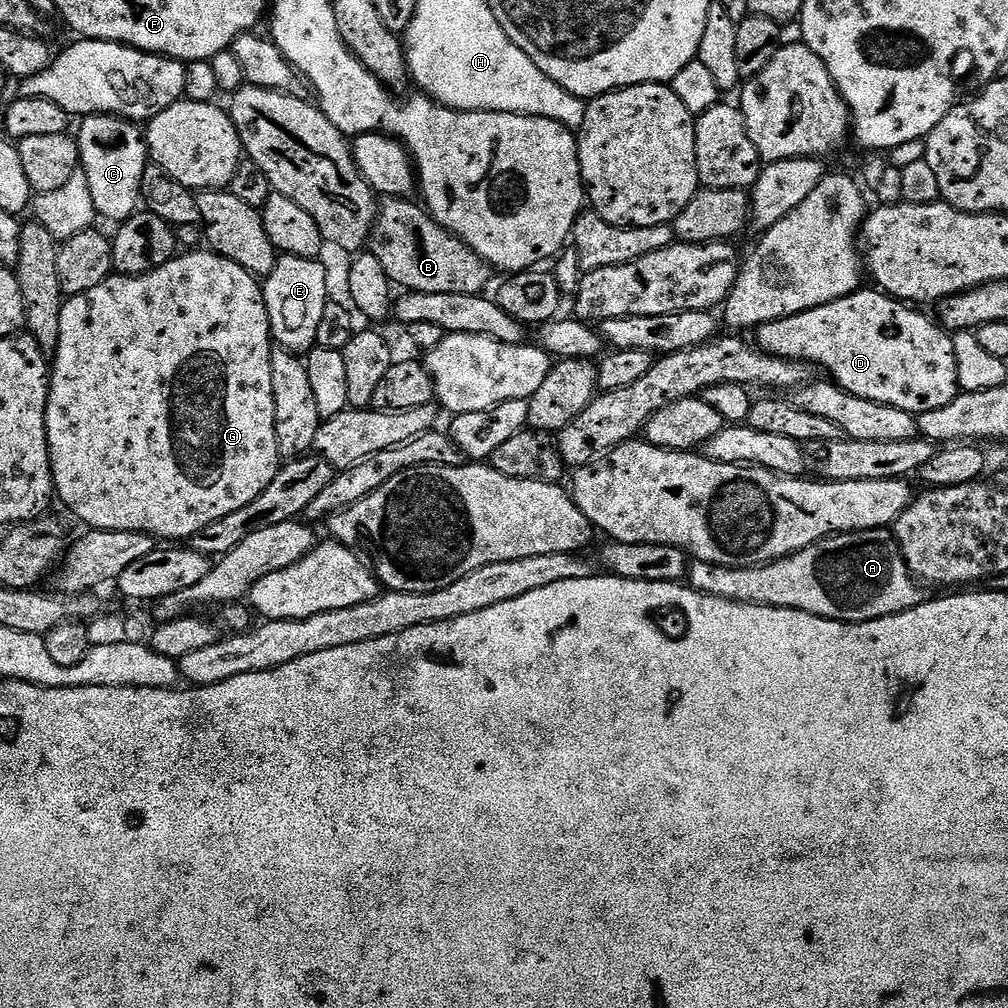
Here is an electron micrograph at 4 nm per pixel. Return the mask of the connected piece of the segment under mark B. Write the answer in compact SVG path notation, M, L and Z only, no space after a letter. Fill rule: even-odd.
M388 198L379 205L376 220L372 223L372 231L367 247L382 262L382 270L388 275L393 285L409 292L425 292L426 294L470 294L481 295L485 291L488 279L494 275L493 269L485 264L475 252L461 244L452 233L441 228L419 203L411 204L408 198Z

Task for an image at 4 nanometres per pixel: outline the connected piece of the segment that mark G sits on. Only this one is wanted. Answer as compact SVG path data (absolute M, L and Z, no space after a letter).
M211 250L185 251L141 276L113 274L106 282L94 286L94 290L67 297L62 306L58 346L50 364L46 406L52 487L59 503L61 500L92 530L143 532L160 542L184 542L210 526L210 522L218 522L218 518L226 518L226 514L234 514L234 510L242 510L242 506L254 502L254 498L274 482L282 467L274 426L274 386L270 382L273 351L272 327L266 314L261 281L242 270L238 262L230 262Z

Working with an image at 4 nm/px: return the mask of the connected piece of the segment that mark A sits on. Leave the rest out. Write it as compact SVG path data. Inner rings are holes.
M888 528L837 532L806 550L757 568L714 566L697 560L689 567L688 580L691 587L714 598L754 606L797 608L844 624L897 616L917 608L926 599L925 589L900 553L895 531Z

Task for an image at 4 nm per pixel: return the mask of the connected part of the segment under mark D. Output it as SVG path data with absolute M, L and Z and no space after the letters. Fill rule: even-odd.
M857 290L826 306L760 325L754 332L759 351L776 356L779 360L795 360L805 366L817 364L825 368L832 375L829 377L850 394L913 414L938 410L960 395L952 336L933 317L932 321L930 317L923 316L920 313L923 311L886 296L879 290L864 291Z

